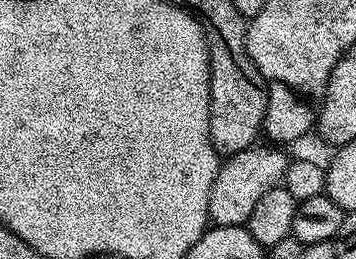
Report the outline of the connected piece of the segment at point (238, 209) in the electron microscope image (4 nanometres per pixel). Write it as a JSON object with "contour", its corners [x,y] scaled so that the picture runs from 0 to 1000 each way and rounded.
{"contour":[[[722,552],[669,598],[621,618],[618,653],[607,664],[601,722],[590,722],[584,834],[596,869],[694,869],[702,815],[747,753],[753,730],[778,726],[795,703],[798,664],[812,610],[795,606],[775,575],[750,575],[742,552]]]}

